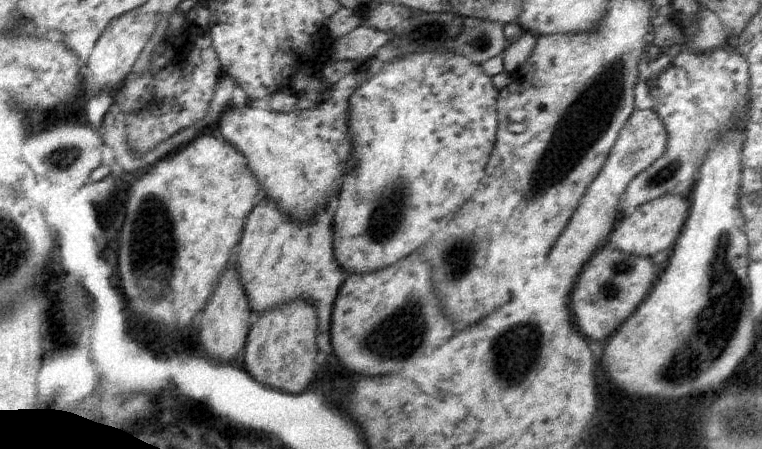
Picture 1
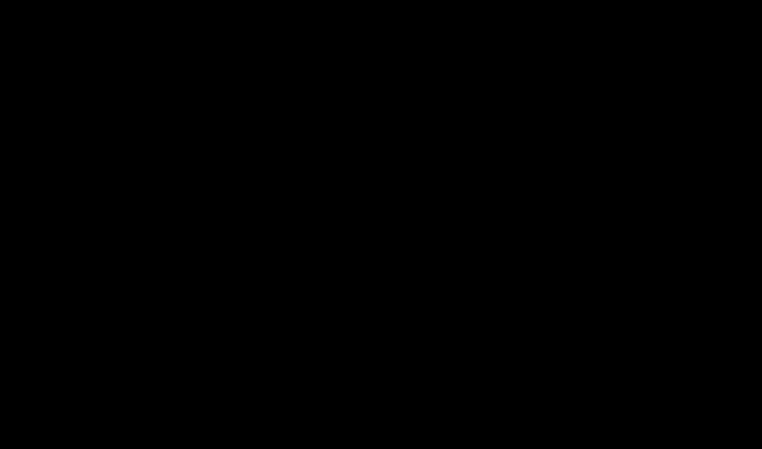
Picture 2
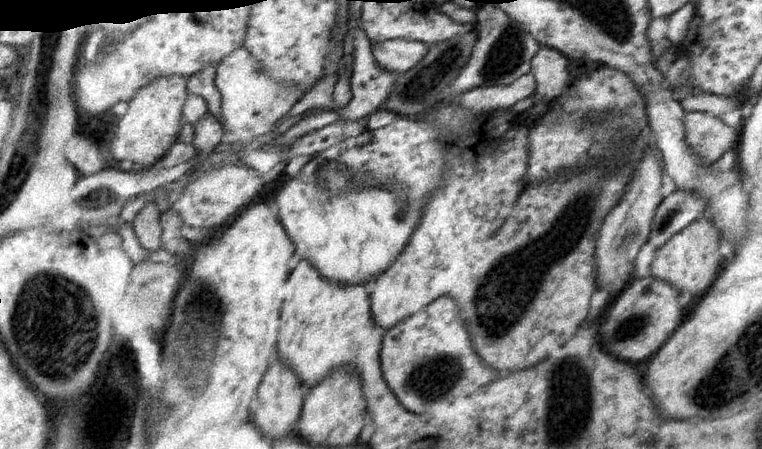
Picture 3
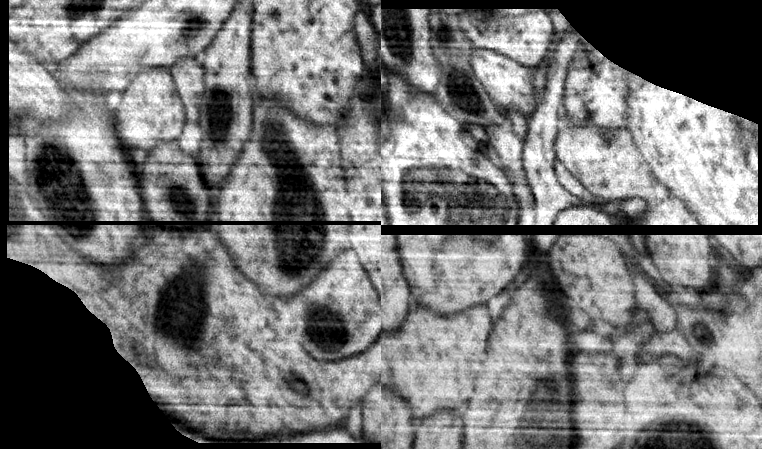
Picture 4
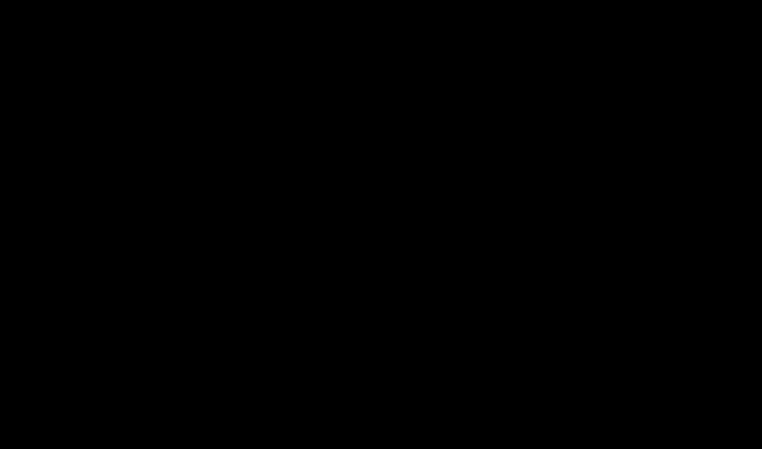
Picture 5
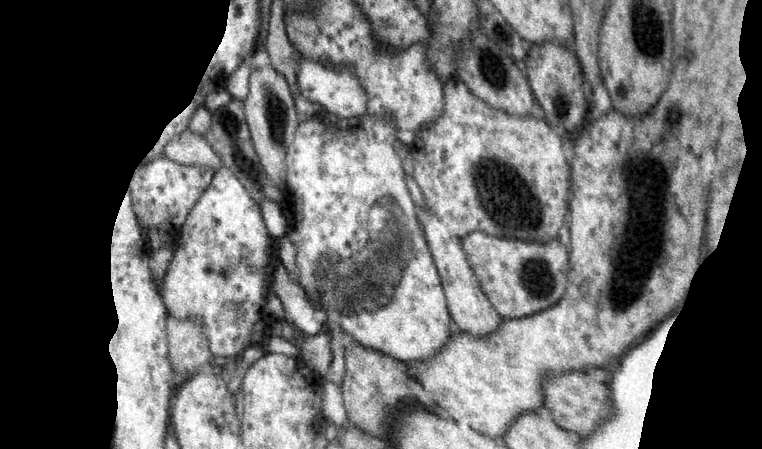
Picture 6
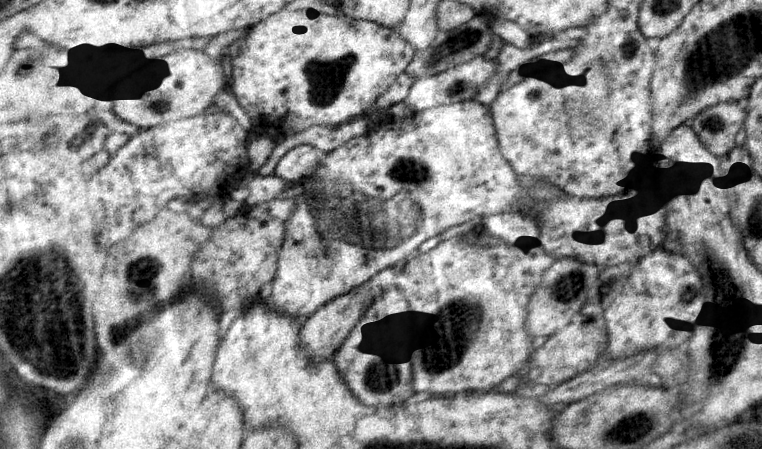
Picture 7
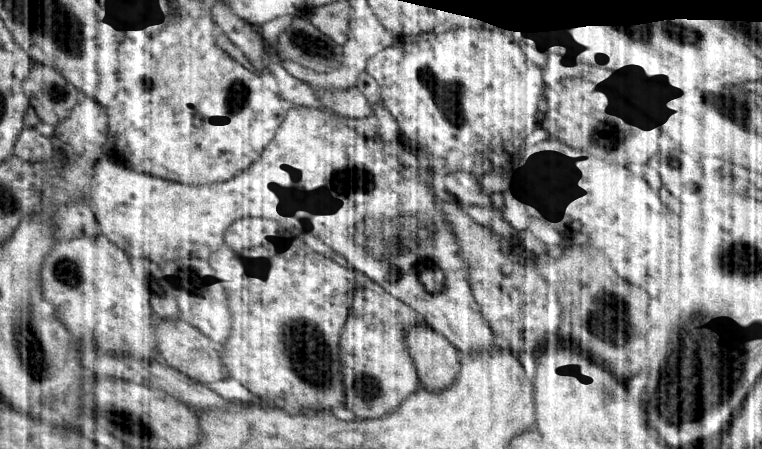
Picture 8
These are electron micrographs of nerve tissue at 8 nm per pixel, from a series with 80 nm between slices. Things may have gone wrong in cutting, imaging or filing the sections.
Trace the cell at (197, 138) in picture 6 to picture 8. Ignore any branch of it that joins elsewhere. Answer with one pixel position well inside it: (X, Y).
(366, 36)

